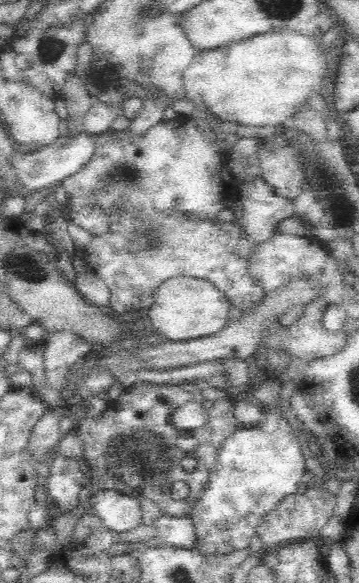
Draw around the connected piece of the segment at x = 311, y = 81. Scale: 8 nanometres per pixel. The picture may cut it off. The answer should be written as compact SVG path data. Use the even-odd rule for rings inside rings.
M285 30L252 36L227 48L198 52L183 71L185 98L198 110L221 118L219 121L237 122L248 129L290 122L295 108L318 94L321 88L325 58L318 41L313 36Z

